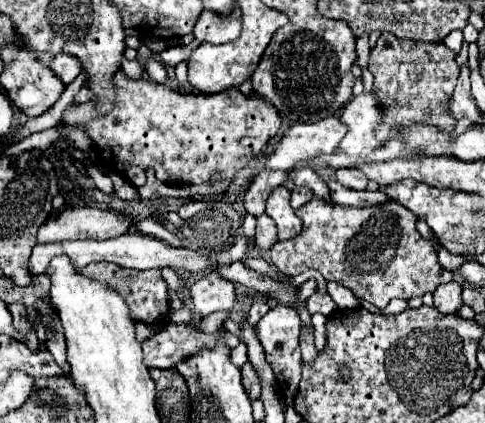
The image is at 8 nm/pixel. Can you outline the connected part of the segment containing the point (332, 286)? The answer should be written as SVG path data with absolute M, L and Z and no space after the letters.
M327 282L327 294L333 298L333 302L339 308L357 308L359 300L343 286L339 286L337 282Z

